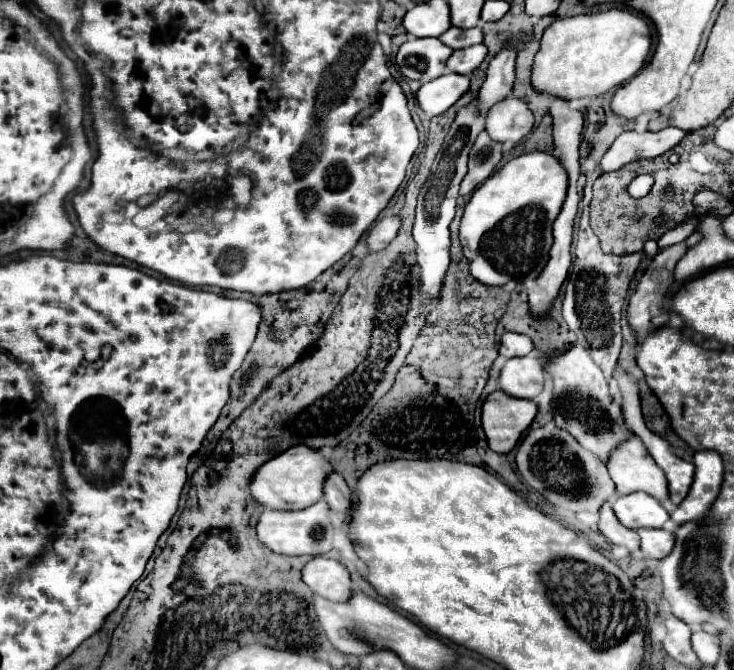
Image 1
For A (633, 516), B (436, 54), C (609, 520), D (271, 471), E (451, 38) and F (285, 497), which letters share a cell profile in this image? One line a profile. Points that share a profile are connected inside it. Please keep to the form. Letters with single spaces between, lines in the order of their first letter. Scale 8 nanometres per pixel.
A
B
C
D F
E

